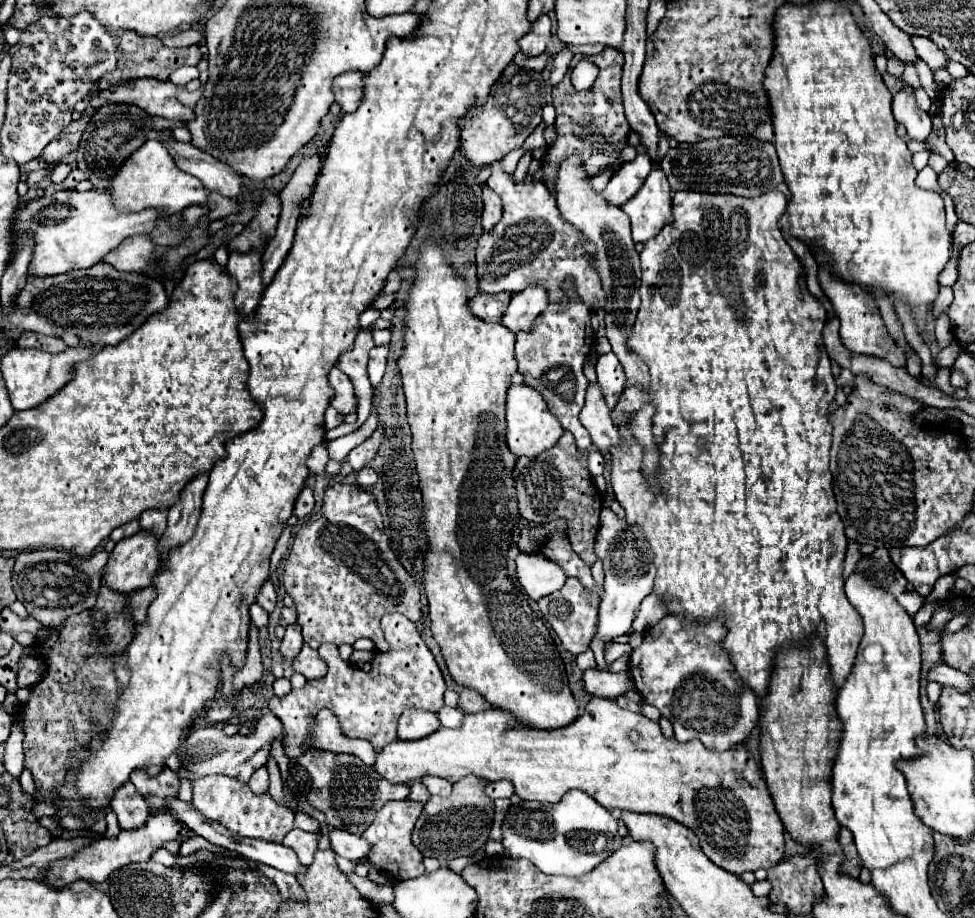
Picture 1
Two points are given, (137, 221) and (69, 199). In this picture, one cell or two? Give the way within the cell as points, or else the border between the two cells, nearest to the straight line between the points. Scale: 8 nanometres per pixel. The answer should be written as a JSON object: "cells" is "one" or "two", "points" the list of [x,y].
{"cells":"one","points":[[103,225]]}

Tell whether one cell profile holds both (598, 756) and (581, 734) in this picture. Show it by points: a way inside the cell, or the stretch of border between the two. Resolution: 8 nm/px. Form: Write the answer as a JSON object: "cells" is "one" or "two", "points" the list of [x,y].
{"cells":"one","points":[[591,745]]}

